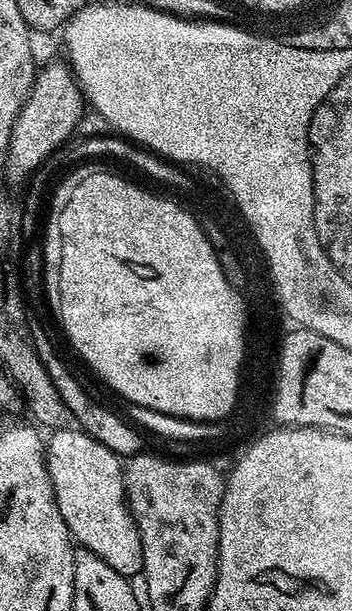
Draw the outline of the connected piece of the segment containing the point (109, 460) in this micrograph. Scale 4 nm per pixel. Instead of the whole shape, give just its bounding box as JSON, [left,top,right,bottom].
[45,428,143,579]

